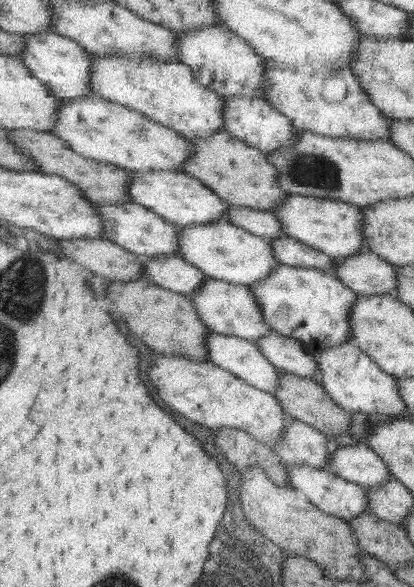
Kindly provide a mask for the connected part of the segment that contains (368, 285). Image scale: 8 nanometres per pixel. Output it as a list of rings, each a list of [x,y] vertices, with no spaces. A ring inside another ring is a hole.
[[[362,251],[354,256],[336,259],[335,278],[347,285],[357,296],[389,294],[398,288],[395,266],[375,253]]]

